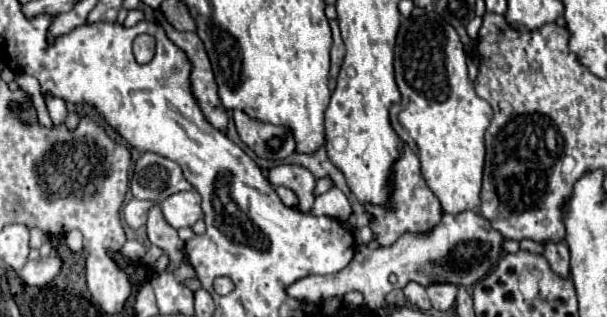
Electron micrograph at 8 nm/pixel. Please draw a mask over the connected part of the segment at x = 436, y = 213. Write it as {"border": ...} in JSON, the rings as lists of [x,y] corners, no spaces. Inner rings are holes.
{"border":[[[403,144],[401,152],[403,152],[401,158],[393,166],[393,194],[389,198],[393,210],[387,210],[387,208],[381,208],[381,206],[367,206],[365,204],[365,208],[375,216],[375,220],[369,226],[371,226],[373,234],[375,234],[375,240],[381,246],[393,244],[405,232],[431,230],[431,226],[435,226],[435,222],[439,222],[439,218],[443,216],[439,200],[435,198],[435,194],[429,190],[429,186],[425,184],[425,180],[421,176],[419,158],[411,152],[411,148],[407,144]]]}

